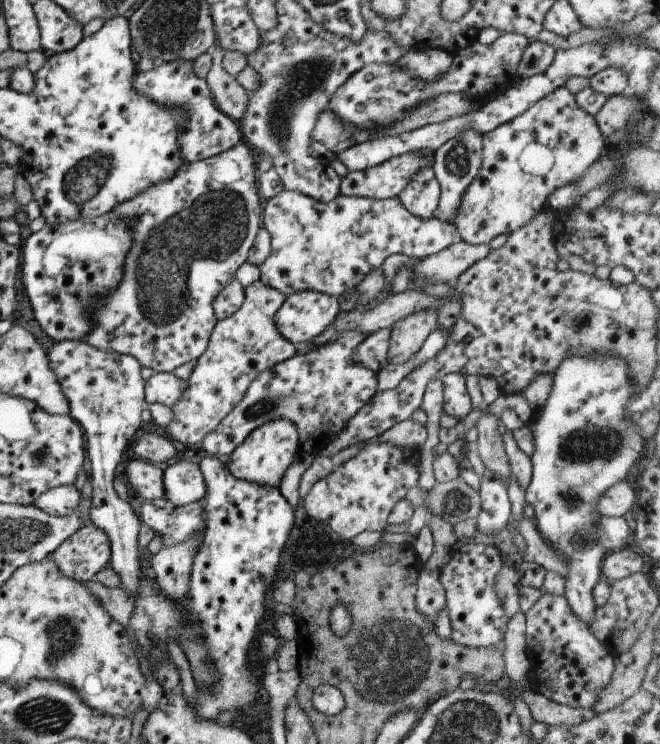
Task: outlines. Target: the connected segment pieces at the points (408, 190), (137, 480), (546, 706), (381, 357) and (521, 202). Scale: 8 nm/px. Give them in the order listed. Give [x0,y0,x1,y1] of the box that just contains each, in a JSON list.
[[396,149,440,218],[123,457,164,501],[520,689,595,728],[352,329,389,372],[452,85,607,245]]

